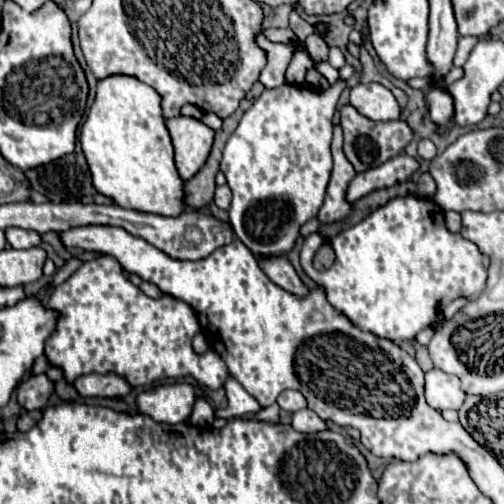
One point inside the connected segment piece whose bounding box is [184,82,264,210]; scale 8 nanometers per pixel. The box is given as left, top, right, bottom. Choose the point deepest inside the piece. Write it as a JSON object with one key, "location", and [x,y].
{"location":[199,192]}

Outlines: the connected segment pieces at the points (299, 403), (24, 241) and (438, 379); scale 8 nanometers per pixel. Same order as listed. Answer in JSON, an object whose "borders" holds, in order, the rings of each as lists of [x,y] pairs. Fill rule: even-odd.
{"borders":[[[[284,390],[278,396],[278,406],[286,412],[298,412],[298,410],[306,408],[306,398],[298,390]]],[[[10,228],[10,230],[4,230],[6,234],[6,240],[12,248],[16,250],[22,250],[22,248],[32,248],[32,246],[40,246],[42,240],[40,240],[40,234],[34,232],[34,230],[22,230],[22,228]]],[[[432,368],[426,372],[426,402],[434,410],[458,410],[464,402],[464,392],[460,390],[460,380],[454,374],[446,374],[438,368]]]]}

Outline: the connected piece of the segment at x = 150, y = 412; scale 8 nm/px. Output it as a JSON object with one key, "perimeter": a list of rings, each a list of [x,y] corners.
{"perimeter":[[[162,384],[138,394],[136,412],[160,424],[178,424],[190,418],[194,394],[198,396],[200,392],[190,384]]]}

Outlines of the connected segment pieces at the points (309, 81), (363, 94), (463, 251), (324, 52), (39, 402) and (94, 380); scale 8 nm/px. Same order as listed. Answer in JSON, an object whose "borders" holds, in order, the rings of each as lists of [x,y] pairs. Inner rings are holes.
{"borders":[[[[310,68],[308,70],[308,74],[306,74],[306,82],[304,82],[308,88],[312,88],[312,90],[328,90],[330,88],[330,84],[328,84],[328,80],[322,76],[322,74],[318,74],[314,68]]],[[[358,84],[350,92],[350,104],[370,120],[398,120],[400,106],[394,94],[382,84]]],[[[392,198],[388,204],[374,210],[362,222],[342,230],[338,236],[332,238],[332,248],[336,252],[334,264],[328,270],[320,272],[312,266],[312,256],[322,244],[324,238],[320,234],[310,234],[304,240],[300,252],[300,264],[304,272],[318,286],[326,288],[328,302],[334,306],[334,310],[344,314],[356,328],[372,332],[378,338],[388,338],[392,342],[414,340],[420,330],[428,328],[436,320],[440,304],[444,308],[456,298],[476,300],[482,294],[488,278],[488,270],[482,266],[482,252],[478,250],[478,246],[462,238],[462,234],[450,232],[444,222],[444,210],[428,198]]],[[[308,36],[308,38],[306,38],[306,48],[308,48],[308,54],[314,61],[328,62],[328,46],[326,46],[326,42],[324,42],[322,38],[316,40],[316,38]]],[[[28,374],[28,378],[16,386],[18,404],[26,410],[44,408],[48,394],[54,394],[54,382],[50,382],[46,374]]],[[[86,374],[74,380],[74,388],[80,396],[98,396],[98,398],[122,398],[132,388],[130,384],[116,374]]]]}

